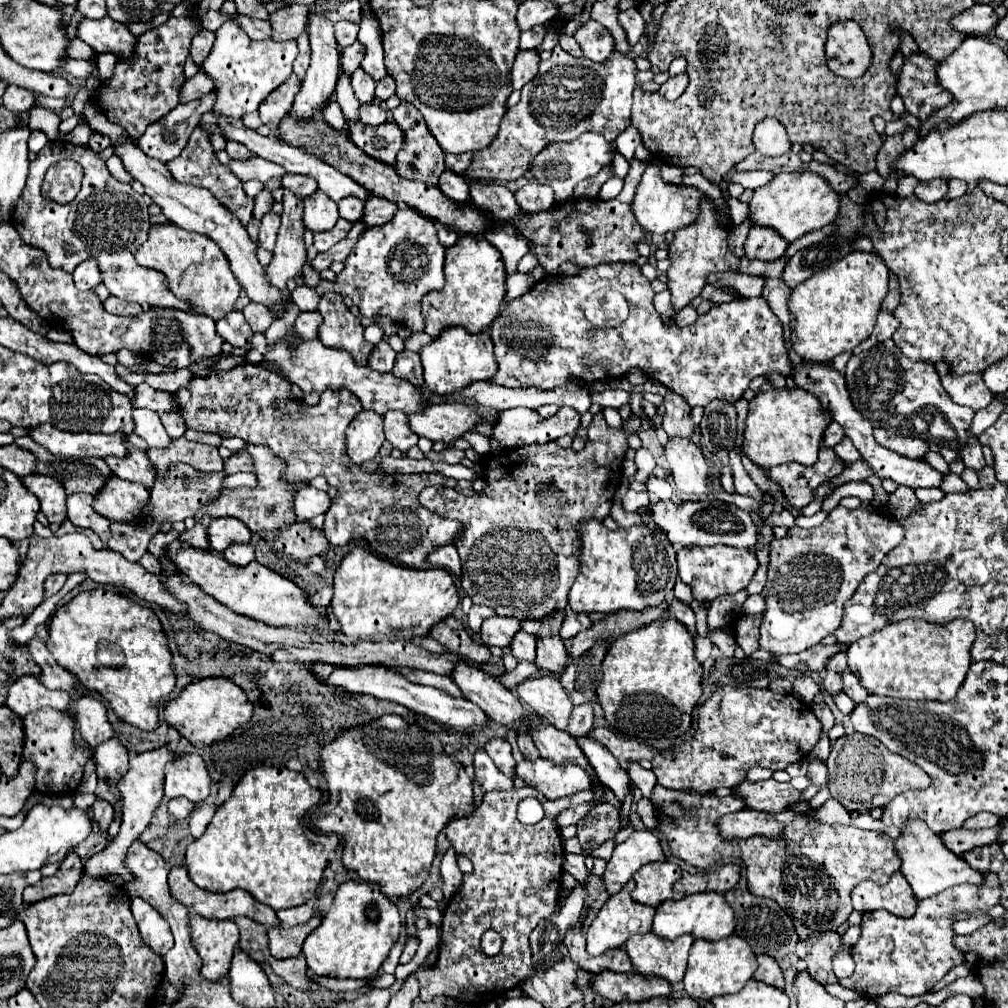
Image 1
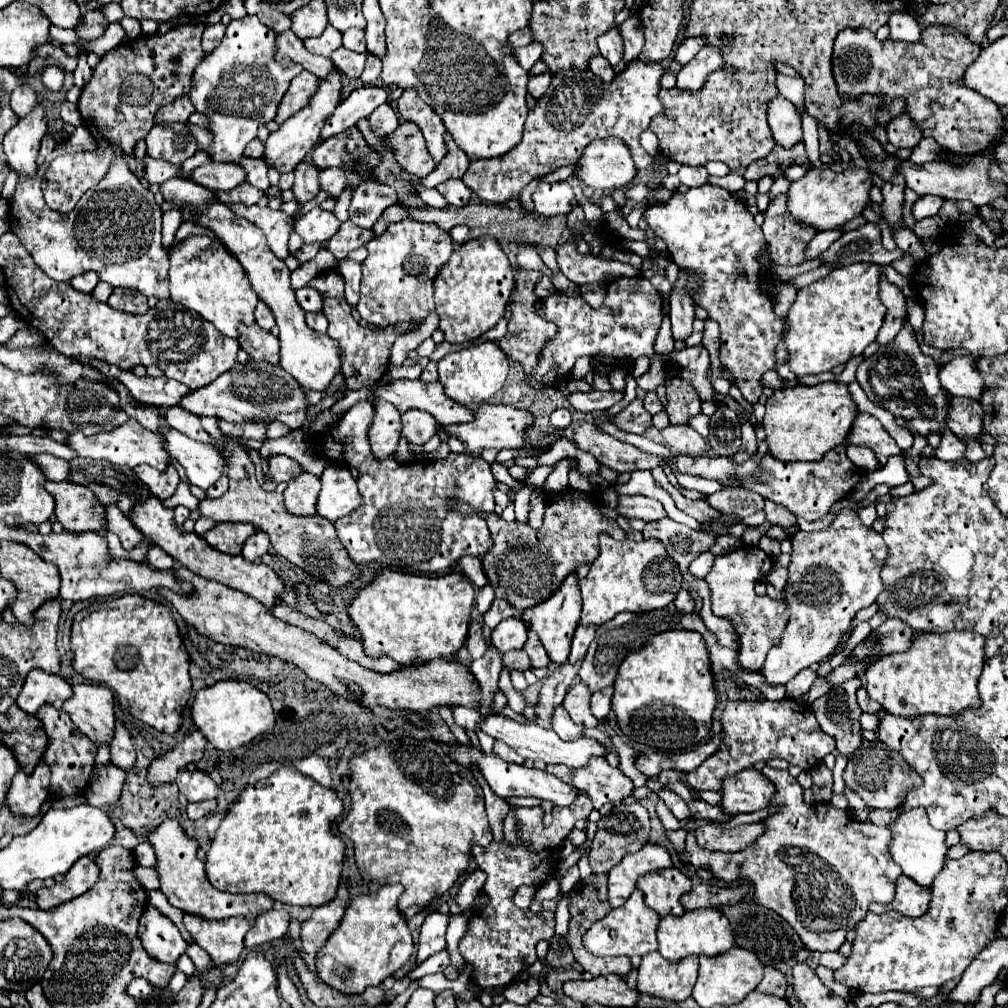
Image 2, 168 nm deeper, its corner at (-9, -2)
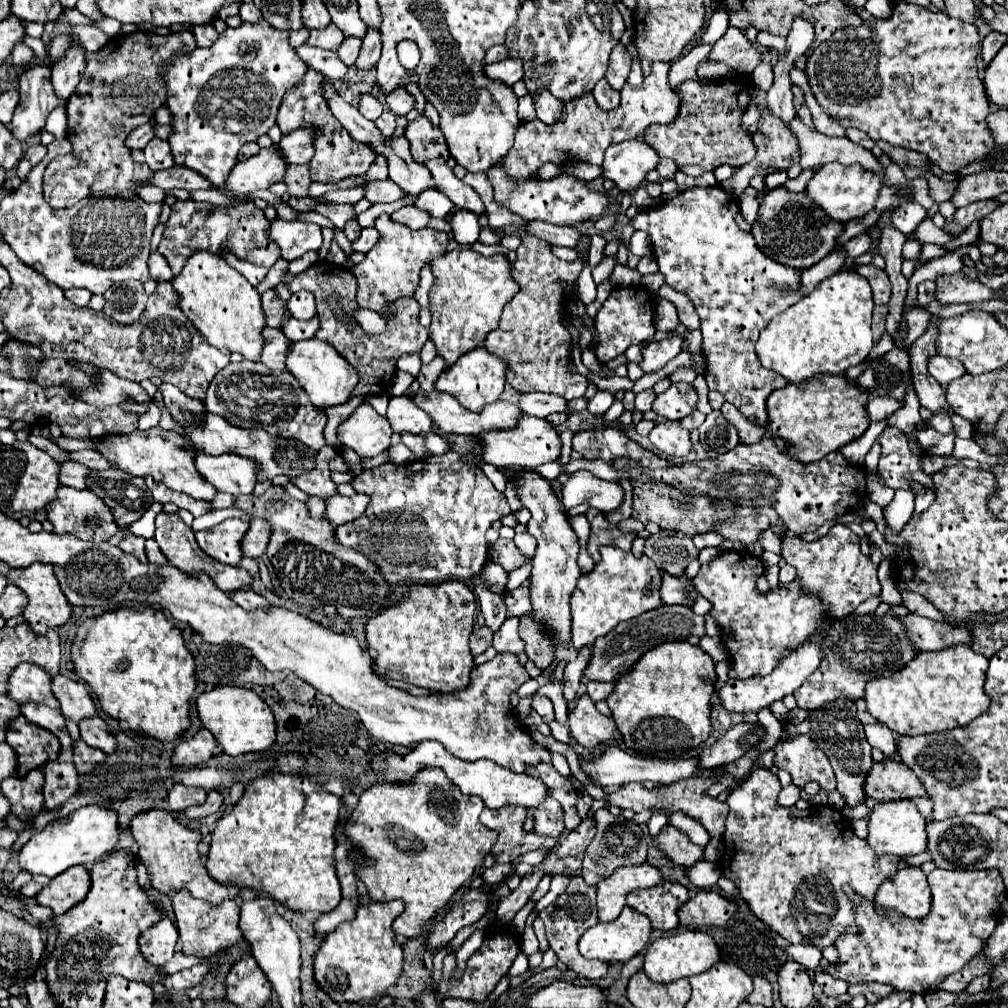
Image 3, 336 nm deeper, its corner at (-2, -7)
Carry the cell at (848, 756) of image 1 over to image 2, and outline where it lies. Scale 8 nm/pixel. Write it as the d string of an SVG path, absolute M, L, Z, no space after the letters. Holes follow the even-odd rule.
M864 742L862 748L854 752L854 758L848 758L844 780L846 786L858 792L870 808L886 810L894 810L912 788L922 784L922 778L908 766L908 762L898 752L890 750L884 742L870 742L870 746Z

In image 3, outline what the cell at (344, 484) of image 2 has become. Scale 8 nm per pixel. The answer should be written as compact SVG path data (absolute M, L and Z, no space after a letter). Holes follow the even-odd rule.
M329 495L325 497L325 513L323 517L333 525L339 527L343 523L349 523L351 519L357 519L359 515L363 515L363 511L367 509L367 497L365 495Z

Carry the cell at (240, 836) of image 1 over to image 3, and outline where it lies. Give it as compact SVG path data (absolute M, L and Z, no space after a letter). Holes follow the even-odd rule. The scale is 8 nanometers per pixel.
M273 775L253 779L231 813L223 815L213 831L211 849L207 855L207 871L213 881L239 889L253 889L267 893L273 901L295 909L327 913L341 901L341 887L335 875L335 839L333 831L339 821L339 797L325 791L321 785L311 783L301 775Z

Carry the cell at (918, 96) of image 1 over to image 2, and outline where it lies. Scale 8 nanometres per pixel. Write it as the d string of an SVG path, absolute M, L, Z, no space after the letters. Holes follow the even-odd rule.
M926 26L918 42L880 42L870 30L846 28L836 36L832 54L832 74L840 96L846 100L858 100L864 94L880 96L882 104L876 110L876 124L888 126L892 114L888 106L900 98L906 102L906 114L920 128L922 136L934 138L950 154L966 158L984 154L1002 134L1004 114L1000 106L994 106L988 98L982 98L976 90L970 90L962 82L966 66L980 54L980 44L974 44L966 34L944 26Z

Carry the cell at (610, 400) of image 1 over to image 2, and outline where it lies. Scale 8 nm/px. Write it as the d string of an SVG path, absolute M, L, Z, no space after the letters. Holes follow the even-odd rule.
M592 390L588 394L568 394L568 402L574 410L578 412L598 412L598 410L608 410L614 406L618 400L622 400L622 392L598 392Z

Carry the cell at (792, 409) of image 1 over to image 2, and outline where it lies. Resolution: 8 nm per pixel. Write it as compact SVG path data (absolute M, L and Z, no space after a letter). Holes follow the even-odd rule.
M822 382L816 386L800 384L794 388L774 390L774 394L766 400L766 416L762 422L768 452L782 462L820 460L828 450L844 444L856 416L858 408L848 392L848 386L840 382Z

